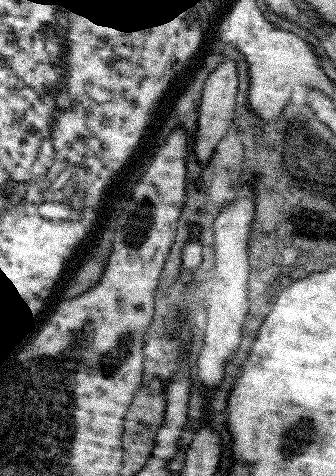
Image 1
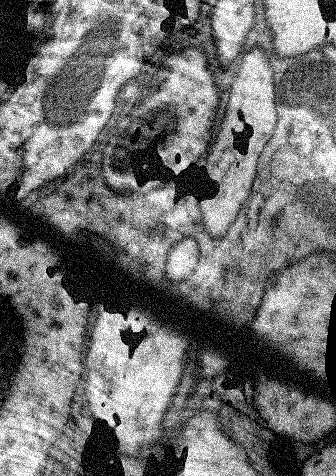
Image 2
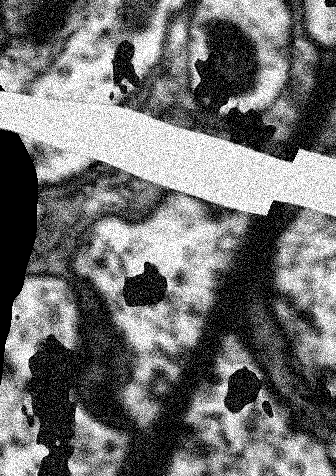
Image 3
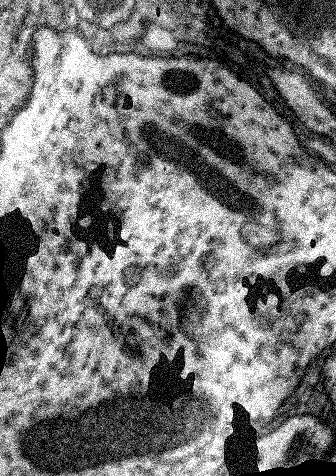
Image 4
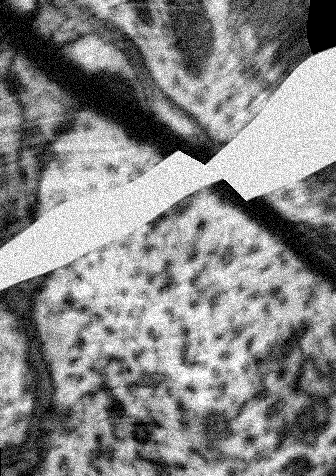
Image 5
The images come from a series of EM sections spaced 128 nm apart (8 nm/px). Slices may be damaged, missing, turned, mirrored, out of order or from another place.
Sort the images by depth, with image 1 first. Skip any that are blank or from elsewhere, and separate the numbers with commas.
1, 2, 3, 5, 4

